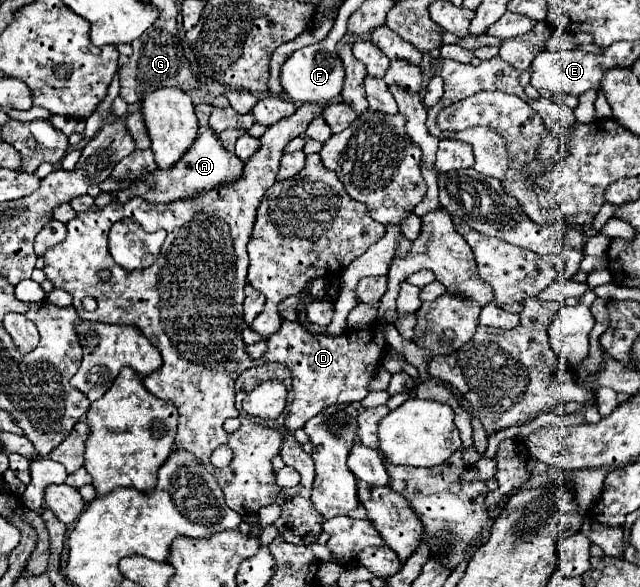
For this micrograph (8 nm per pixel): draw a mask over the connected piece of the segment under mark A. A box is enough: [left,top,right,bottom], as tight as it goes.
[116,105,244,203]

